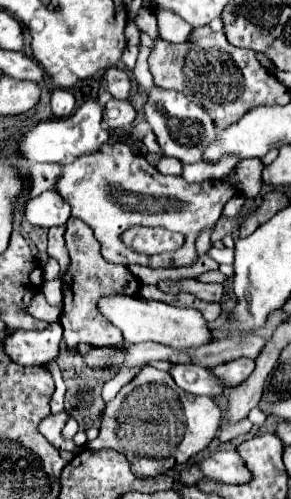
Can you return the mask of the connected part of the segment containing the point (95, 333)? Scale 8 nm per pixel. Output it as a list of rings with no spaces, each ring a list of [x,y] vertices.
[[[70,217],[66,223],[66,249],[70,253],[70,265],[62,279],[62,293],[64,293],[64,307],[60,323],[64,327],[64,343],[70,351],[78,347],[78,343],[88,343],[96,347],[106,345],[118,345],[122,341],[122,333],[116,325],[112,325],[100,311],[98,301],[102,297],[114,297],[114,295],[128,295],[134,297],[140,293],[140,281],[130,273],[126,265],[112,265],[106,263],[100,255],[100,243],[92,235],[92,229],[80,221],[78,217]]]

